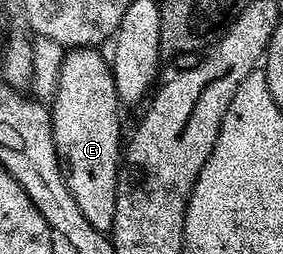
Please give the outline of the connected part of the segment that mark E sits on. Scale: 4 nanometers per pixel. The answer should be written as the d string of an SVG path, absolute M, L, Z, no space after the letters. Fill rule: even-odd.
M97 47L71 48L62 57L58 85L49 105L50 125L52 126L52 138L56 146L58 162L62 166L62 172L66 175L66 185L76 198L76 206L88 218L88 223L96 226L96 230L109 233L114 227L114 215L116 214L116 188L118 187L118 169L120 167L120 153L124 148L124 132L118 125L118 112L120 105L114 75L110 73L110 65L107 57L102 57Z

